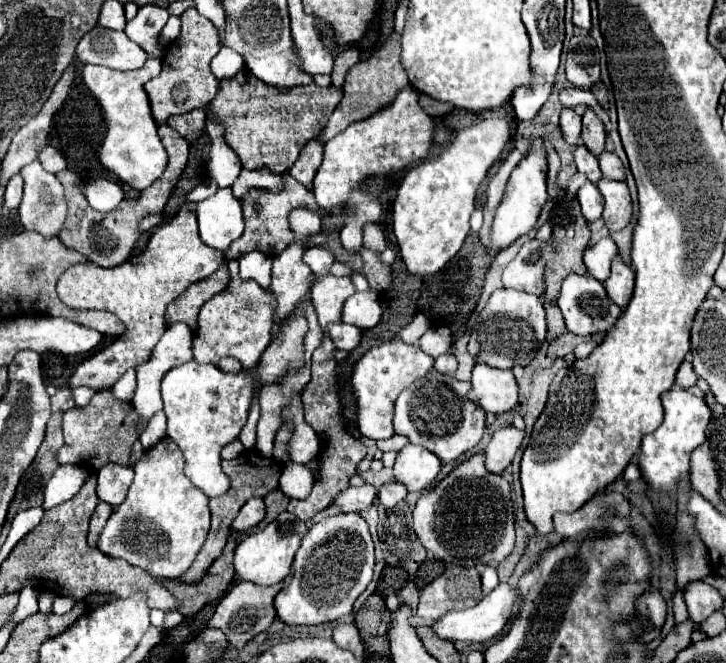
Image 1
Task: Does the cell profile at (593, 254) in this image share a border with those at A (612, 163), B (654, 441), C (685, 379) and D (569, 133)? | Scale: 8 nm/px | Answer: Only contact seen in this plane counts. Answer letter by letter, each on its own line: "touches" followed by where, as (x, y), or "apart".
A: apart
B: apart
C: apart
D: apart

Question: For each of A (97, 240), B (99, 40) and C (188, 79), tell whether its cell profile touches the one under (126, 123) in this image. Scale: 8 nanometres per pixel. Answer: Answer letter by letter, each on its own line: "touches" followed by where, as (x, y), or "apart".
A: touches (167, 158)
B: touches (117, 69)
C: touches (148, 96)

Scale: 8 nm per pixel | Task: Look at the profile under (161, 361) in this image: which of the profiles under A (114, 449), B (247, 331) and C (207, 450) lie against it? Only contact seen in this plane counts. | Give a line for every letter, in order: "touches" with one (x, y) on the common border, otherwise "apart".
A: touches (138, 414)
B: touches (191, 346)
C: touches (162, 378)

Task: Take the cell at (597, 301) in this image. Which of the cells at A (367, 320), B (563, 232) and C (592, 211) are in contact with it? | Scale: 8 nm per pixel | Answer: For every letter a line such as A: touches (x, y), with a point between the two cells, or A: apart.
A: apart
B: touches (564, 278)
C: apart

